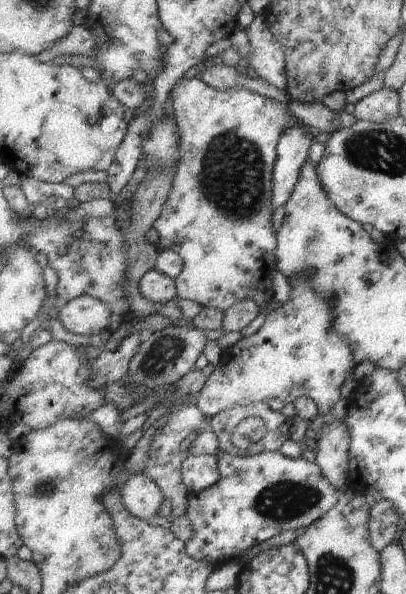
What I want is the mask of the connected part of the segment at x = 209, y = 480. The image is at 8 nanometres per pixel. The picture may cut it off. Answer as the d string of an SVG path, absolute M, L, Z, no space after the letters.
M189 455L184 457L182 479L189 491L200 493L221 479L217 458L213 455Z

